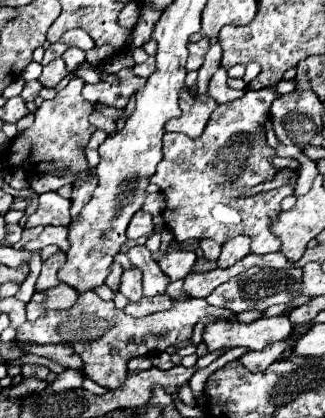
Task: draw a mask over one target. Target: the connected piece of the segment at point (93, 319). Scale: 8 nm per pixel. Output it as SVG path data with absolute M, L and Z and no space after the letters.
M81 293L77 303L71 309L51 311L43 309L43 303L27 303L27 321L17 329L17 341L27 345L49 345L49 343L67 343L83 359L85 375L95 383L119 389L125 383L127 361L139 355L165 351L171 345L179 345L191 339L195 323L203 315L227 317L229 311L209 305L205 299L175 299L171 309L157 311L145 317L125 315L115 307L113 301L103 301L97 293Z

